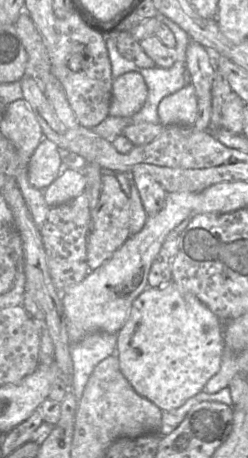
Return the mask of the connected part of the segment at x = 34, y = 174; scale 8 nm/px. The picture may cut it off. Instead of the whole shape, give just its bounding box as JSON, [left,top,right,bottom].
[28,138,64,190]

